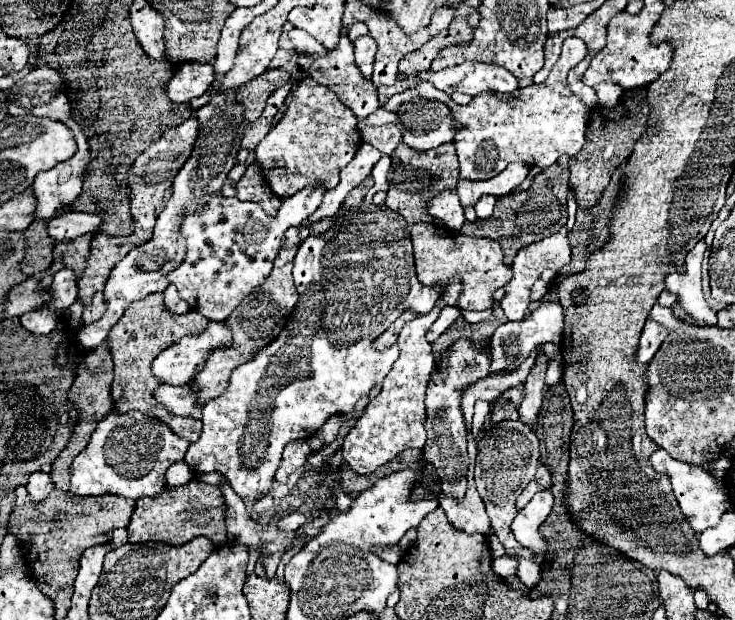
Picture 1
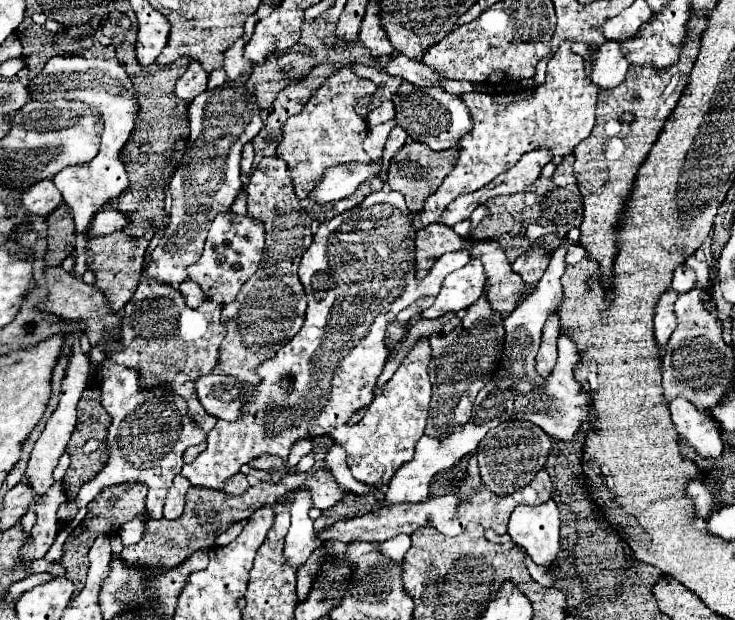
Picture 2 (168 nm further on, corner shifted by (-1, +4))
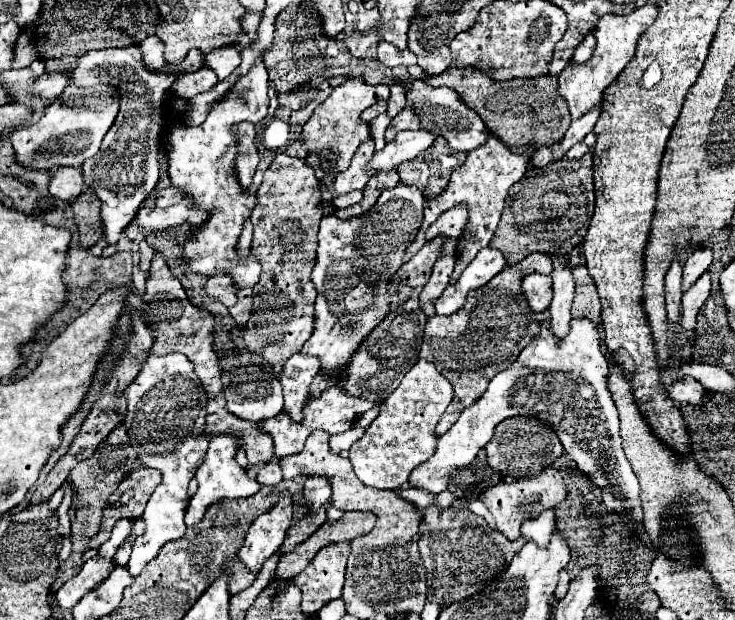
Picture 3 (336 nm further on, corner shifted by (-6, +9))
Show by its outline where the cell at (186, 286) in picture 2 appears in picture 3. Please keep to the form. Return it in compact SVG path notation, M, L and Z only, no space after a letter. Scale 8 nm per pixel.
M211 276L209 280L207 280L207 284L205 284L205 292L211 296L211 298L215 298L215 300L219 300L221 304L225 304L227 308L229 306L233 306L235 302L237 302L237 298L235 298L235 294L237 294L237 288L231 288L233 286L233 280L229 278L229 276Z

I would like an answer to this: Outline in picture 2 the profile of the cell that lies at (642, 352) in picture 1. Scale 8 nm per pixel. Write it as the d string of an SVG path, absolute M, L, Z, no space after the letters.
M668 287L656 305L654 333L656 333L656 341L660 347L668 343L672 331L676 329L676 315L674 315L674 301L676 299L678 299L678 293L672 287Z

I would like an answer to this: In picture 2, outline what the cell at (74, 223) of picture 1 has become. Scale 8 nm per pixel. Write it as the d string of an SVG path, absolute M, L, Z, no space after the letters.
M106 209L102 213L98 213L98 217L94 217L94 225L90 229L92 237L100 237L100 235L110 235L116 231L122 231L126 225L130 223L130 219L116 211L116 209Z

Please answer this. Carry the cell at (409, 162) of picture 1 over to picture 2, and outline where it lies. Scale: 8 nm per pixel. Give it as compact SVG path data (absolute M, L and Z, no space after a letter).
M410 143L404 145L398 155L392 159L388 167L388 185L390 189L400 191L406 197L406 205L412 213L420 213L424 207L424 201L440 187L444 177L452 171L452 167L458 161L458 149L446 149L446 151L432 151L426 143Z

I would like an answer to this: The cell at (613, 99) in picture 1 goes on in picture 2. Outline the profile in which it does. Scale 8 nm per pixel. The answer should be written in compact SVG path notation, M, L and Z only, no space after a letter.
M606 41L604 45L572 43L572 51L592 63L592 79L602 89L620 85L630 67L624 53L620 51L620 45L614 41Z

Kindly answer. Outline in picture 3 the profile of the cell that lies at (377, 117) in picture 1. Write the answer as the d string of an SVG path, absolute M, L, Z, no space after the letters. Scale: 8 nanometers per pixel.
M393 84L391 86L391 96L389 96L389 102L387 102L387 116L393 118L397 116L403 108L405 108L405 88L399 86L399 84Z

